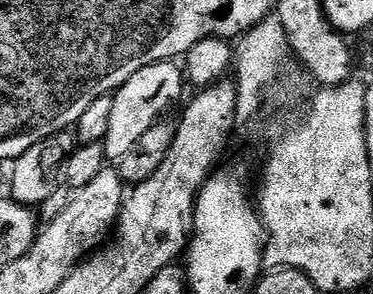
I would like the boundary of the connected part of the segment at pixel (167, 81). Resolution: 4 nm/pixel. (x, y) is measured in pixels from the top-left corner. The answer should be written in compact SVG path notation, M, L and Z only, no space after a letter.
M176 61L156 62L131 76L112 95L111 125L107 127L107 136L103 143L105 156L110 163L125 158L145 137L149 129L176 104L181 98L181 89L187 86L187 78L182 67Z

